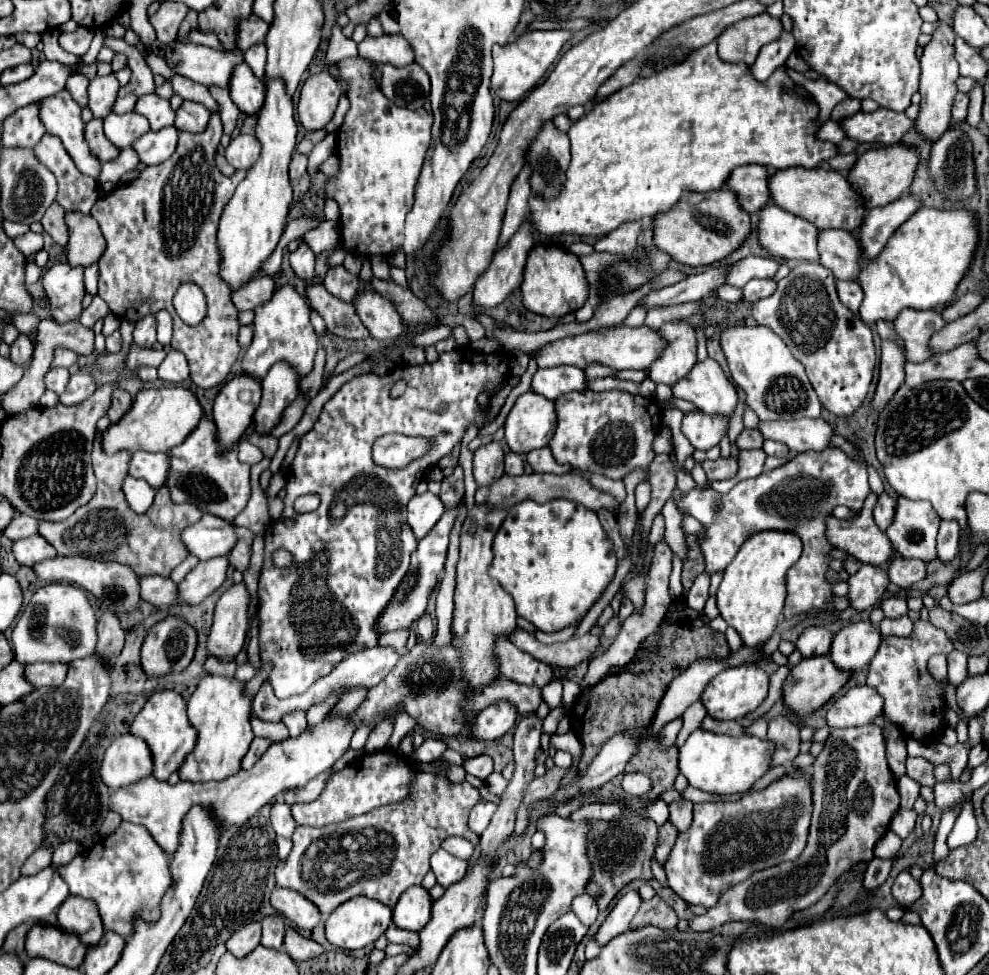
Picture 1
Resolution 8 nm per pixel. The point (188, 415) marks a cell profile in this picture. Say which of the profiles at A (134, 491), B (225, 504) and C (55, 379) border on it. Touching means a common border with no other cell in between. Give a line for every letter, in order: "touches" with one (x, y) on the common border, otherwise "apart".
A: apart
B: touches (188, 436)
C: apart

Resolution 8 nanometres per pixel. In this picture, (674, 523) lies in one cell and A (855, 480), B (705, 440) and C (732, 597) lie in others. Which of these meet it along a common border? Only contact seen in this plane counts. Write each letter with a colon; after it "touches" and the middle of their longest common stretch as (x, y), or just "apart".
A: touches (676, 504)
B: apart
C: apart

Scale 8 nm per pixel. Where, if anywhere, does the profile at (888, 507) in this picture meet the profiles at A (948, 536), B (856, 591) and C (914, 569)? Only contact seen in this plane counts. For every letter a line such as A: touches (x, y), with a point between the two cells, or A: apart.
A: apart
B: apart
C: apart

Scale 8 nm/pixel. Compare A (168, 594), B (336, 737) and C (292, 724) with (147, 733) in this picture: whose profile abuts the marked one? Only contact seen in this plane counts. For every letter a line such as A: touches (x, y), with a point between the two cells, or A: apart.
A: apart
B: touches (158, 779)
C: apart

